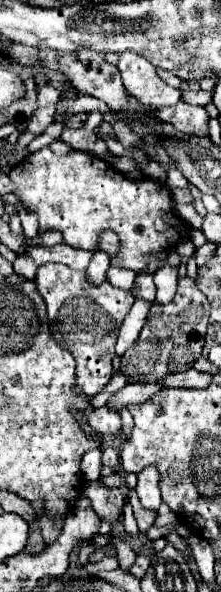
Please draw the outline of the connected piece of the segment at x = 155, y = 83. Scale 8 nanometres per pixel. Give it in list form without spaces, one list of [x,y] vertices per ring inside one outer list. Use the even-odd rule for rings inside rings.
[[[125,51],[119,55],[117,69],[121,71],[127,93],[137,97],[143,105],[157,109],[175,105],[181,99],[181,91],[167,85],[157,75],[157,69],[151,65],[151,61],[133,51]]]

